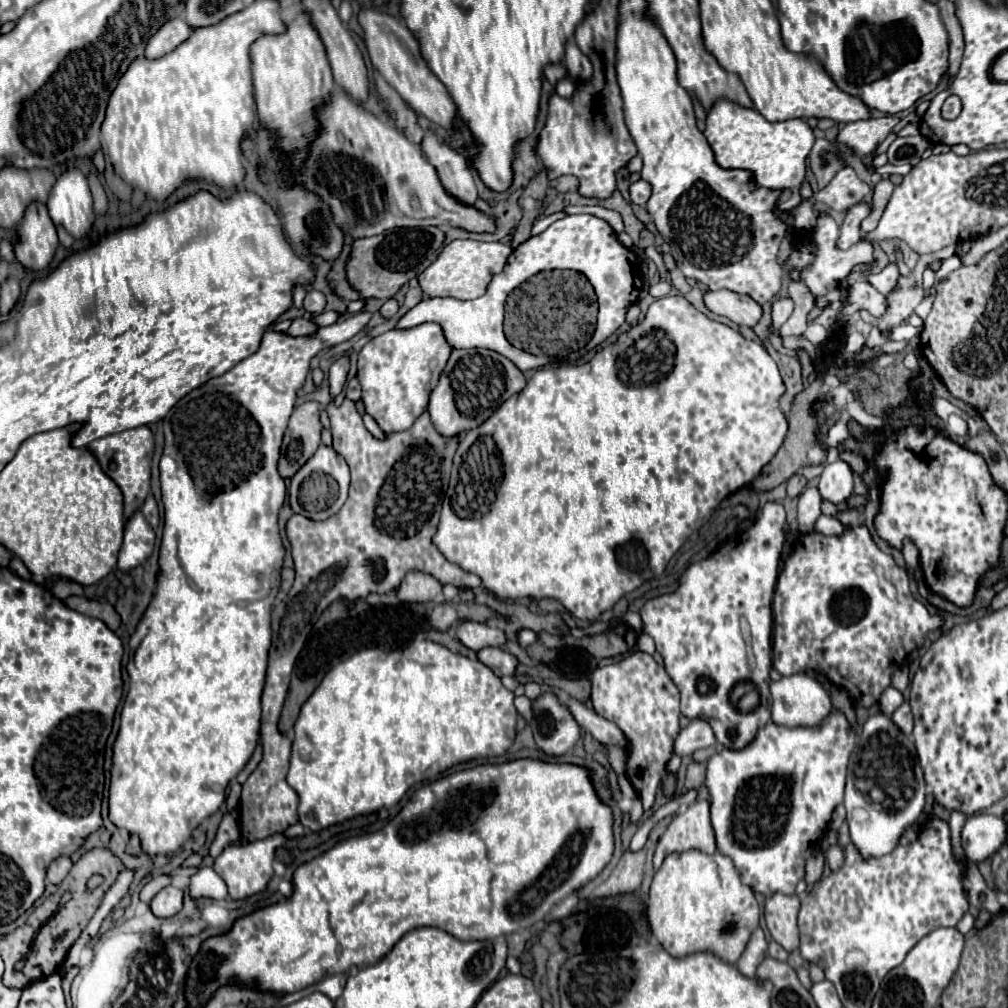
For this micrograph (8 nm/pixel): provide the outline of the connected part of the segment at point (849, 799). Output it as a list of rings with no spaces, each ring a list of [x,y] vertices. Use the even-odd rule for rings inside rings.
[[[877,713],[867,719],[859,741],[851,753],[847,787],[843,805],[847,809],[847,825],[851,843],[863,859],[875,859],[891,853],[901,835],[917,821],[925,805],[925,779],[913,739],[901,735],[893,721]]]

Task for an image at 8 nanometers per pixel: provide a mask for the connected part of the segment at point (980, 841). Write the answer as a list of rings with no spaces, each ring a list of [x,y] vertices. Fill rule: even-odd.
[[[987,813],[967,817],[961,829],[961,843],[973,863],[991,857],[1005,843],[1005,819]]]

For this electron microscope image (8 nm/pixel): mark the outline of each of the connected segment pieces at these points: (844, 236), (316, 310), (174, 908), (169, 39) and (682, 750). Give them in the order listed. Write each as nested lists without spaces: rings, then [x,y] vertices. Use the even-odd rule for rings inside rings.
[[[857,203],[847,209],[843,225],[839,227],[839,237],[837,237],[839,249],[849,249],[851,243],[855,243],[861,237],[861,221],[869,213],[871,213],[871,205],[867,205],[867,203]]]
[[[309,291],[307,297],[305,297],[305,311],[311,313],[311,315],[319,315],[323,309],[325,309],[325,295],[319,293],[319,291]]]
[[[169,885],[169,887],[163,887],[151,901],[151,911],[155,917],[173,917],[181,911],[183,907],[183,891]]]
[[[175,17],[171,21],[167,21],[155,35],[153,39],[149,39],[145,55],[149,59],[167,55],[169,51],[173,51],[177,45],[181,45],[189,35],[193,33],[193,27],[187,25],[187,21],[183,17]]]
[[[693,719],[687,727],[683,727],[673,743],[673,753],[679,757],[691,755],[697,749],[713,745],[713,731],[709,731],[709,723],[703,719]]]

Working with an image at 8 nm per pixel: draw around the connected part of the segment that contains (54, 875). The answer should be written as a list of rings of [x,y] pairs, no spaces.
[[[59,857],[59,859],[55,859],[55,861],[49,865],[49,869],[47,869],[47,881],[53,883],[53,885],[59,885],[59,883],[67,877],[71,865],[73,865],[73,863],[71,863],[69,857]]]

